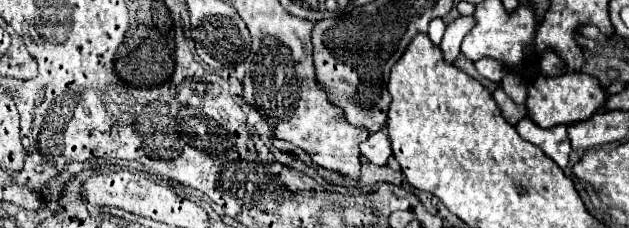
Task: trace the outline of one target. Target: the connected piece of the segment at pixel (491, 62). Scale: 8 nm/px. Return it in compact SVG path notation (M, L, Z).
M484 57L484 59L476 61L474 67L478 69L478 73L480 73L482 77L486 77L486 79L490 79L490 81L496 81L496 83L500 83L502 77L506 75L506 67L504 67L500 61L496 61L496 59Z

